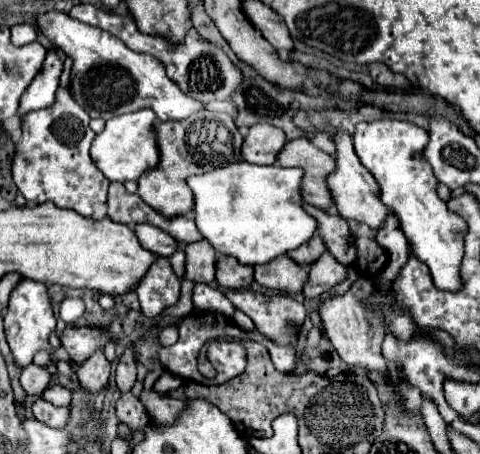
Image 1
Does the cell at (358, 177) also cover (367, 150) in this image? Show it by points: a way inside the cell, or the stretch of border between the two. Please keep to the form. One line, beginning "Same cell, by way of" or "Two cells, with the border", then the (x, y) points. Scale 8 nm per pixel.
Two cells, with the border (352, 138), (355, 155), (358, 155), (359, 163), (362, 163), (363, 167), (370, 171), (370, 174), (375, 178), (375, 183), (377, 183)

